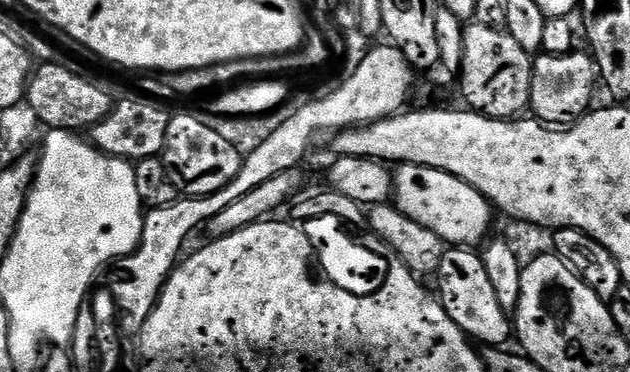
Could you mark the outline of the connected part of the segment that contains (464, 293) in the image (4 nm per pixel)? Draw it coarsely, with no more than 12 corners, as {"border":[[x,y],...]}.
{"border":[[467,245],[444,250],[437,272],[449,317],[476,344],[513,335],[485,261]]}

